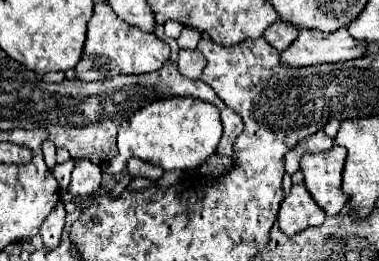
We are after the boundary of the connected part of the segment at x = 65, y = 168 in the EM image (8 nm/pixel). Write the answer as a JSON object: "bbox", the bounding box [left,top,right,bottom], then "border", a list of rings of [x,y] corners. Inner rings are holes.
{"bbox":[52,158,76,190],"border":[[[70,158],[68,162],[54,166],[54,170],[52,170],[52,172],[54,172],[54,178],[58,180],[58,184],[60,184],[60,188],[62,188],[62,190],[66,190],[66,188],[68,188],[68,184],[70,184],[70,174],[72,174],[74,166],[76,166],[76,158]]]}

